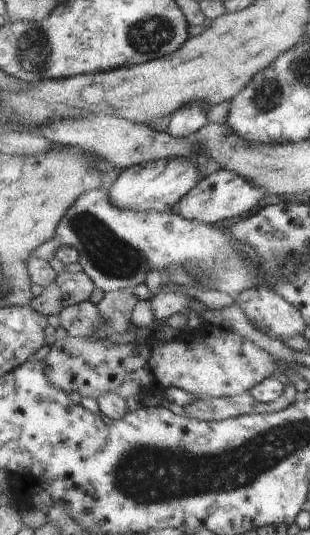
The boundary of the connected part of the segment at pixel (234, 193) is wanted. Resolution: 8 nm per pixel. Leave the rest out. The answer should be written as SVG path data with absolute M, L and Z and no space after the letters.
M213 169L177 204L179 214L187 219L194 219L203 223L217 224L225 220L233 220L237 216L249 214L253 208L259 206L263 198L270 196L268 190L257 187L249 179L242 178L241 175L233 171Z

